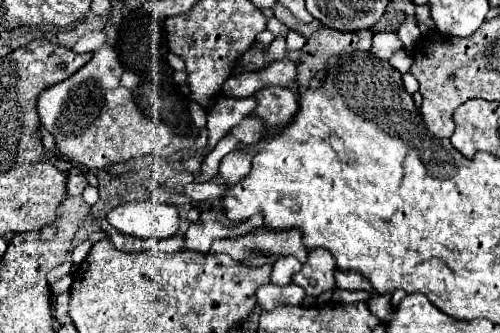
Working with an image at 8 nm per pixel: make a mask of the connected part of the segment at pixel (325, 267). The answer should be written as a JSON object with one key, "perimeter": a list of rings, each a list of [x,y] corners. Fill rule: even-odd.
{"perimeter":[[[316,248],[310,250],[308,262],[302,266],[300,272],[292,276],[292,282],[296,286],[302,286],[306,296],[320,296],[322,292],[334,288],[334,272],[336,272],[334,256],[328,250]]]}

